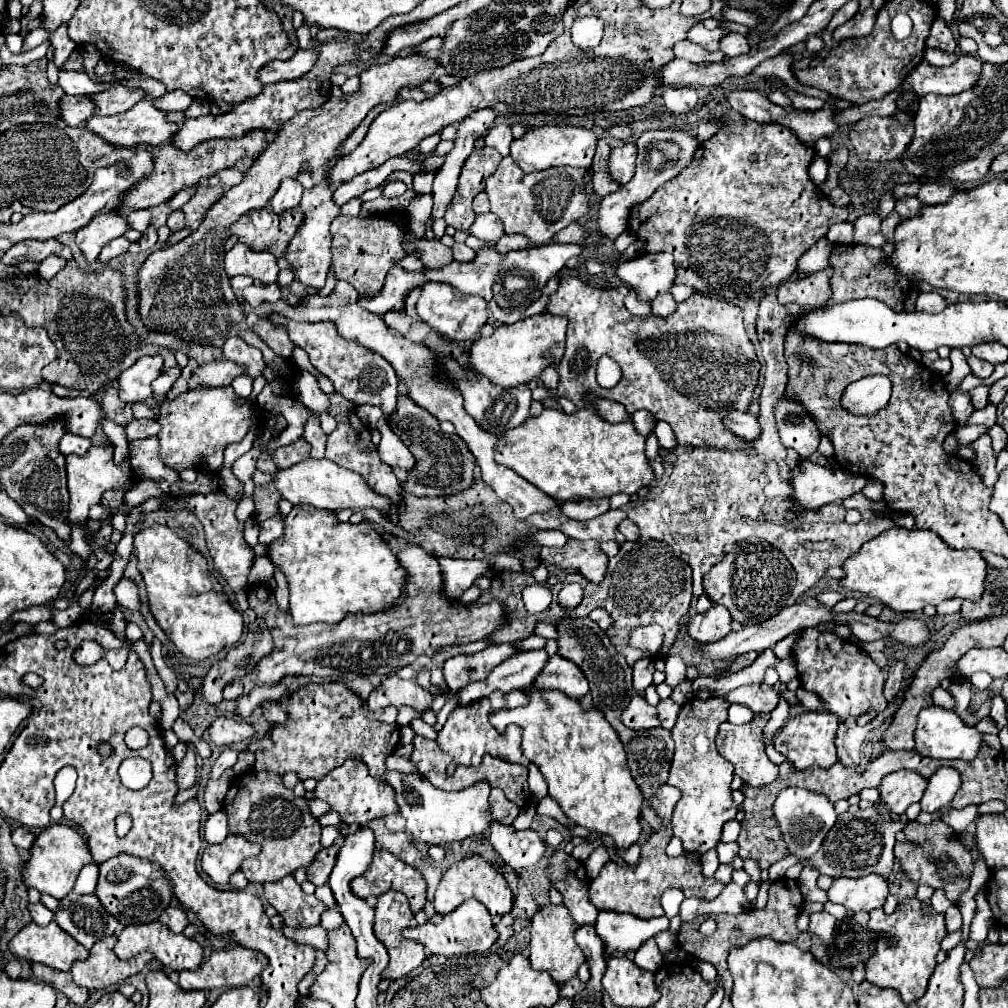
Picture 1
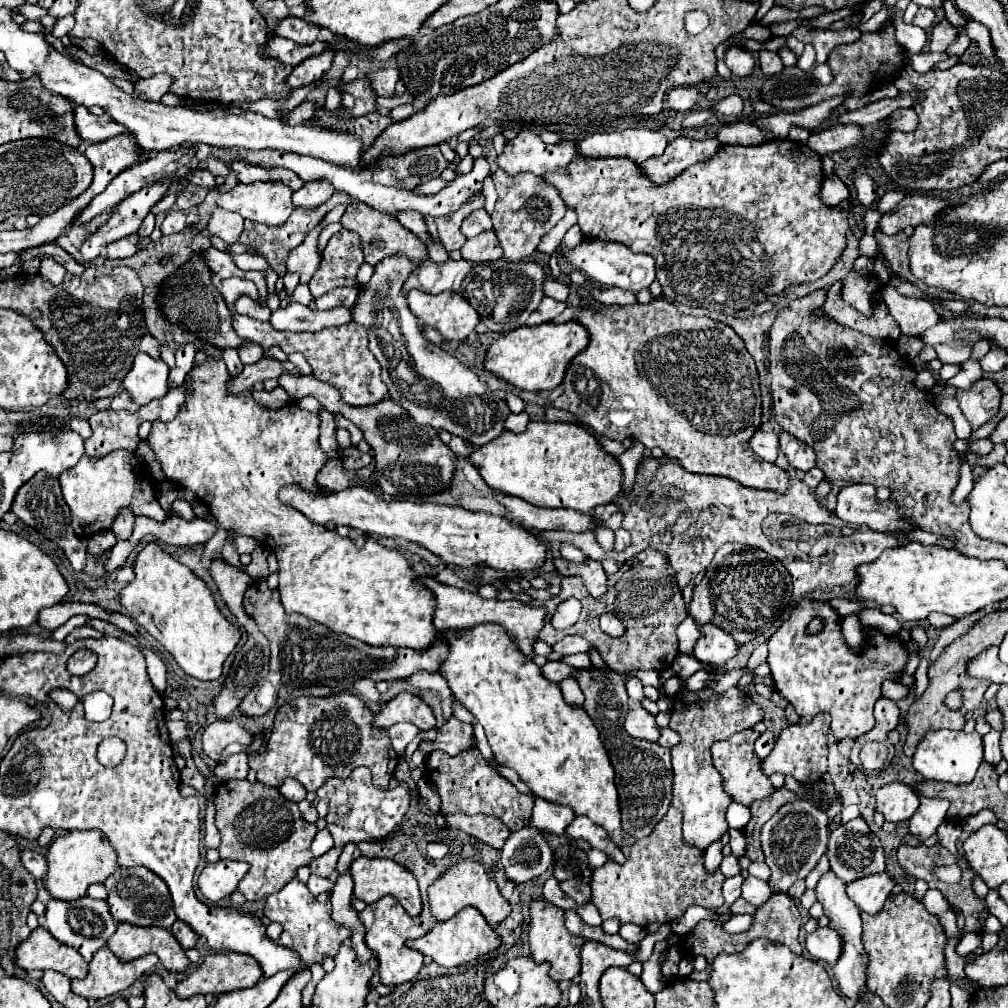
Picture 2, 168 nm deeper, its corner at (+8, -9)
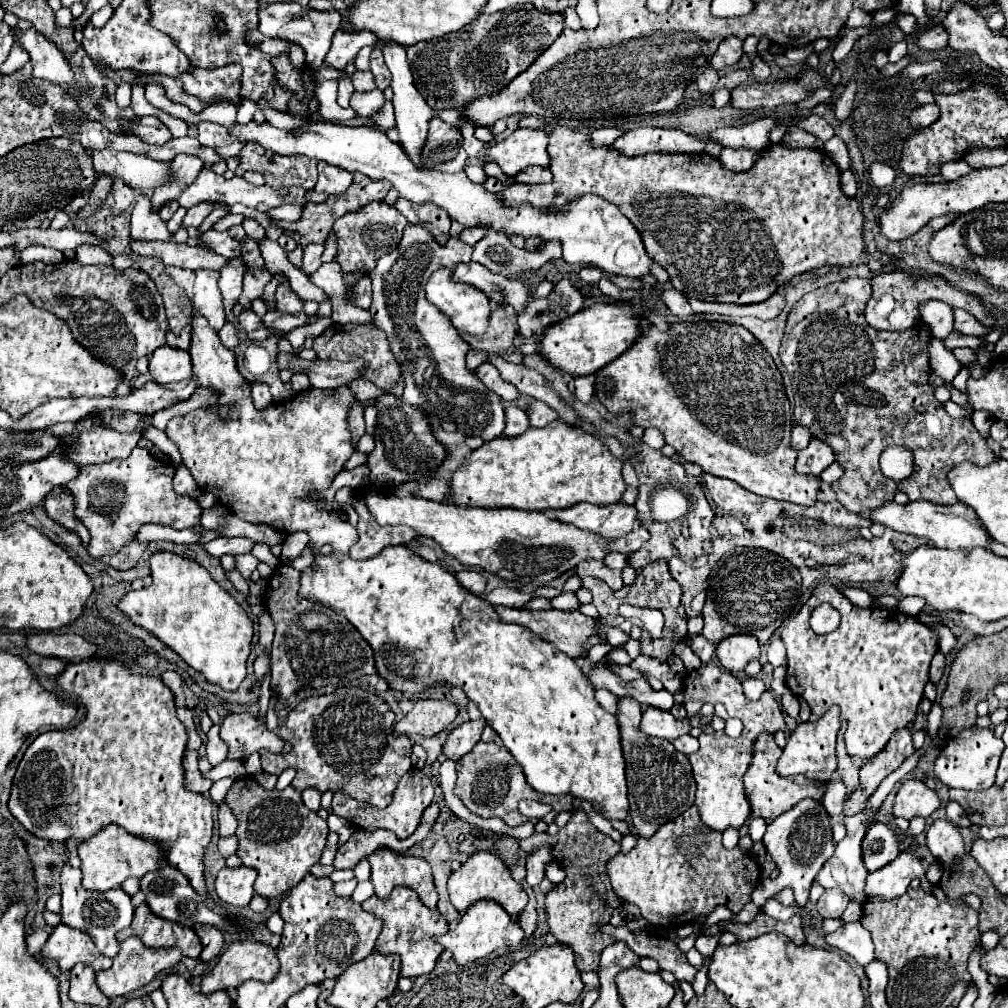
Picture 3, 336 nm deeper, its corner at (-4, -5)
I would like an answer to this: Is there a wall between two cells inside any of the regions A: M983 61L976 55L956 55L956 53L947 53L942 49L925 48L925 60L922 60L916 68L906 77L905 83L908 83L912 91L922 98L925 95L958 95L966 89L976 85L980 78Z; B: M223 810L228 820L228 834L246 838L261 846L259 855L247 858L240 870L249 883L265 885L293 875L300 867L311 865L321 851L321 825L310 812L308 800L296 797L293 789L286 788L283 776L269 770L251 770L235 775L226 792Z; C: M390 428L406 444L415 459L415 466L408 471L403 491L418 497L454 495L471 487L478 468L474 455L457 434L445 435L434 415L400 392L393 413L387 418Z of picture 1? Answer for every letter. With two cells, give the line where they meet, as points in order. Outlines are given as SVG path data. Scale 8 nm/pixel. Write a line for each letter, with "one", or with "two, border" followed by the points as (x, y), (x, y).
A: two, border (959, 55), (952, 64), (945, 66), (935, 66), (924, 60)
B: one
C: one

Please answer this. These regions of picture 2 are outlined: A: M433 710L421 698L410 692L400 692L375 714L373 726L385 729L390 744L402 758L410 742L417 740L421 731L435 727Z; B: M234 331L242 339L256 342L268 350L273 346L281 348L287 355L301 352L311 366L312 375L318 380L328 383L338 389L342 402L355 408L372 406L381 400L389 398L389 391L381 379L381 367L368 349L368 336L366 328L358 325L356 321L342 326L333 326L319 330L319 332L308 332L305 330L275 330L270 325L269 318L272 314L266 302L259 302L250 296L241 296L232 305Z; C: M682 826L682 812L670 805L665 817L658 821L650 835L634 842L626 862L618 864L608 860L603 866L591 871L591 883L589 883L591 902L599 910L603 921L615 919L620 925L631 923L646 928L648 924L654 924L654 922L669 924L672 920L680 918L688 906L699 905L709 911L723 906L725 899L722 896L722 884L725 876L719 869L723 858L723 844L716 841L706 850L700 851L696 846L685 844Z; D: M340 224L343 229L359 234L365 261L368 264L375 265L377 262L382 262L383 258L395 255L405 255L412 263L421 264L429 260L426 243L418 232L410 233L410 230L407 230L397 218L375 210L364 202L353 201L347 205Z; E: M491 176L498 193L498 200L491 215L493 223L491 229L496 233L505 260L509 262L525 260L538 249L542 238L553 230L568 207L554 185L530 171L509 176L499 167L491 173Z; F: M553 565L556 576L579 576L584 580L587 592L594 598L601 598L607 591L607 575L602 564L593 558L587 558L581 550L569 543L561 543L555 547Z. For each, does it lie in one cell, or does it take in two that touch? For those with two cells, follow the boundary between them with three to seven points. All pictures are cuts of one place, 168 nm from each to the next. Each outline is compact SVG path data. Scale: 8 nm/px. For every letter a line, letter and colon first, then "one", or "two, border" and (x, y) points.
A: two, border (385, 730), (394, 723), (406, 721), (414, 724), (420, 731)
B: two, border (234, 313), (251, 317), (268, 321)
C: two, border (703, 851), (702, 863), (704, 868), (709, 873), (719, 869)
D: one
E: one
F: two, border (555, 555), (575, 562), (580, 562), (587, 558)

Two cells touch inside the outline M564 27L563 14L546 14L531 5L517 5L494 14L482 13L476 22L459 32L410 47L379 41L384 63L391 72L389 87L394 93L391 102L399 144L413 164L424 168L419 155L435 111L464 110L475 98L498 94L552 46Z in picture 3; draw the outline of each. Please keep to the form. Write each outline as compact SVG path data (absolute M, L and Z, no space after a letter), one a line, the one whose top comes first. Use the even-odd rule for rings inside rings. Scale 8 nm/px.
M517 5L494 14L482 13L476 22L465 26L459 32L407 47L407 60L414 77L414 85L432 110L464 110L475 98L492 97L509 86L514 78L523 74L552 46L564 27L563 14L546 14L531 5Z
M379 41L379 44L382 47L384 63L389 72L391 72L389 87L392 88L394 93L391 102L396 115L395 126L400 136L399 144L402 145L403 150L406 151L406 155L410 157L413 164L423 169L424 167L419 159L419 155L421 155L423 146L425 146L429 132L429 122L435 117L435 110L430 108L414 85L414 77L407 60L407 47L398 45L398 42L393 41Z

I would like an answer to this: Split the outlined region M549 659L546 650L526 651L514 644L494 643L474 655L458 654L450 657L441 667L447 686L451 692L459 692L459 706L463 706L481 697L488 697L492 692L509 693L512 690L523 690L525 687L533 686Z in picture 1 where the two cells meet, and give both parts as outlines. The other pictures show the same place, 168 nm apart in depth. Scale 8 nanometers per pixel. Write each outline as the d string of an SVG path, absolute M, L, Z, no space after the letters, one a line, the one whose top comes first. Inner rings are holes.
M494 643L474 655L458 654L455 657L450 657L441 666L446 684L451 692L460 692L471 682L483 681L483 678L488 677L494 667L521 652L522 649L514 644Z
M522 650L517 656L512 656L510 660L494 667L483 681L471 682L463 687L458 696L459 706L468 705L481 697L488 697L492 692L509 693L533 686L549 659L546 650Z

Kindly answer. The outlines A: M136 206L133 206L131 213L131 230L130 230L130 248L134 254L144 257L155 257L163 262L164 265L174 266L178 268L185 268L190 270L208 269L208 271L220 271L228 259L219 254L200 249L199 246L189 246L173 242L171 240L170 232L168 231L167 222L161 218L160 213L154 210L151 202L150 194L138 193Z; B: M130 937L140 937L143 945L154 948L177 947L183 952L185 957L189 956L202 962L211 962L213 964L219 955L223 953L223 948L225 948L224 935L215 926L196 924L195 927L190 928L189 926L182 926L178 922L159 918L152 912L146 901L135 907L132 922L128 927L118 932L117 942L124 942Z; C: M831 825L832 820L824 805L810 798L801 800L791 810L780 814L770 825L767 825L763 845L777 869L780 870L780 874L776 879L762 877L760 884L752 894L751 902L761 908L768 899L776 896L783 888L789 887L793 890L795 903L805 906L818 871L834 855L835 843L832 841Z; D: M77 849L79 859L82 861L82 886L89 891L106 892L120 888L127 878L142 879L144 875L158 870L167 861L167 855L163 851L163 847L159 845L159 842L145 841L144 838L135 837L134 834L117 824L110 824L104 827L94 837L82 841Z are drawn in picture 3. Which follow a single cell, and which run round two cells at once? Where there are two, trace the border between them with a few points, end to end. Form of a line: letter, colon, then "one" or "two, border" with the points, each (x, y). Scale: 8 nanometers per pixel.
A: two, border (130, 239), (148, 241), (170, 239)
B: two, border (193, 928), (202, 946), (199, 958)
C: one
D: one

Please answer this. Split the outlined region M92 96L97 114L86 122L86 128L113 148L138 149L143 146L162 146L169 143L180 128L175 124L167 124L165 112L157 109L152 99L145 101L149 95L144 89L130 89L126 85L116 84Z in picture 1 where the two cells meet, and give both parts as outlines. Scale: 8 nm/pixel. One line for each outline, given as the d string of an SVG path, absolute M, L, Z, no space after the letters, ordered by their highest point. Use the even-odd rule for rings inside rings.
M113 85L110 89L93 94L93 101L98 116L112 116L129 111L148 97L144 89L130 89L126 85Z
M153 100L140 101L137 105L131 107L129 111L112 116L98 116L94 114L86 122L86 128L90 129L110 144L113 148L134 149L143 146L162 146L169 143L170 139L176 134L178 125L167 124L166 115L163 110L154 106Z

